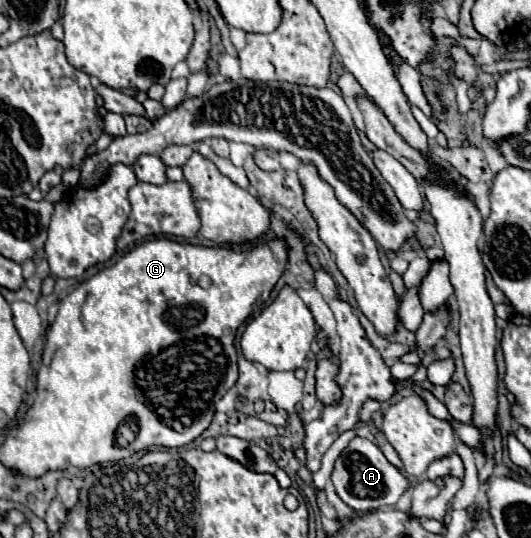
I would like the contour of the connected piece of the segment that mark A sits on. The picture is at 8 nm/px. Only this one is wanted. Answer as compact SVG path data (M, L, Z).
M360 436L350 440L350 444L344 448L340 458L336 460L334 472L332 472L332 482L336 486L336 494L356 512L394 504L400 498L400 494L406 490L406 486L412 484L410 478L406 478L398 468L394 468L384 458L384 454L380 452L380 448L376 444L372 444L370 440L360 438Z

